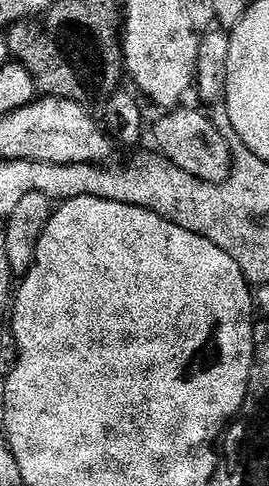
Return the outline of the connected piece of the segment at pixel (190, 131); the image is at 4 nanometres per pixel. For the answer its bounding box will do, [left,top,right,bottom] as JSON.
[157,109,231,183]

